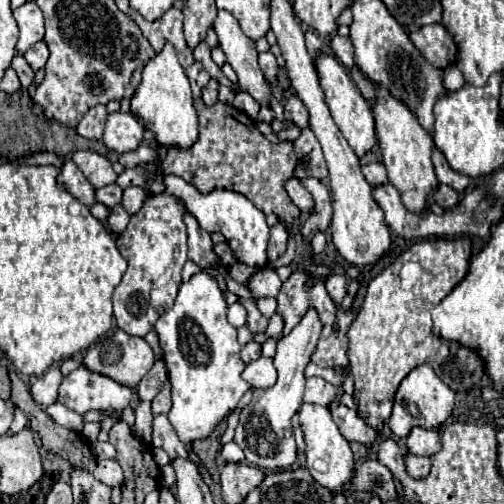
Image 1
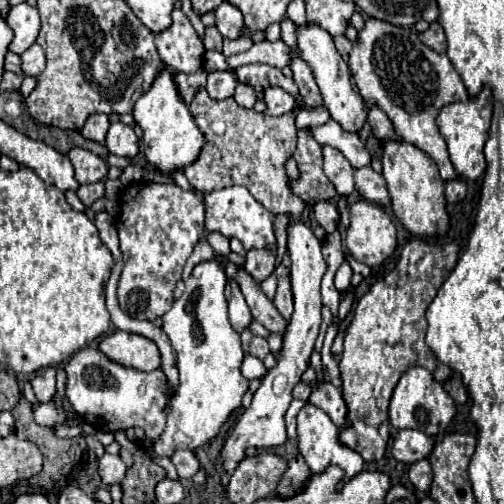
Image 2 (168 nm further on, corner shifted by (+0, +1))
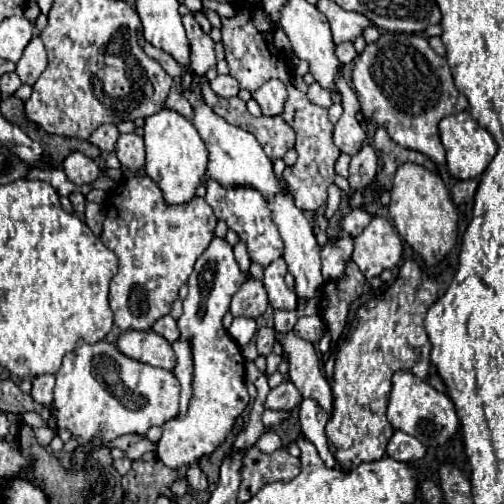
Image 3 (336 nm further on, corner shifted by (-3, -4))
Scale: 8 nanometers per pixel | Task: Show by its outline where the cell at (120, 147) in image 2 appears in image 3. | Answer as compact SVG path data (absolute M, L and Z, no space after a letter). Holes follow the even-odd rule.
M135 133L119 135L115 153L117 153L117 159L121 161L121 165L127 171L137 171L137 169L141 169L145 165L145 145L143 145L143 137L139 137Z

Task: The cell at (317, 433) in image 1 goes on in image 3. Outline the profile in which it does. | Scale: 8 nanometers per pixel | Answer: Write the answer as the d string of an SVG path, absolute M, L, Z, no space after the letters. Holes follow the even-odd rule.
M305 399L299 407L299 421L301 421L301 433L303 437L317 447L319 457L327 467L337 467L337 461L333 453L329 451L329 439L325 433L325 425L329 421L329 413L325 413L317 401Z

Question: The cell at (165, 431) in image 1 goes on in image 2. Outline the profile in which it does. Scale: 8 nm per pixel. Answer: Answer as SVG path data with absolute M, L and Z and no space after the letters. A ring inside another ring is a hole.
M176 450L172 456L172 462L174 462L180 478L192 478L200 468L194 452L190 452L190 450Z

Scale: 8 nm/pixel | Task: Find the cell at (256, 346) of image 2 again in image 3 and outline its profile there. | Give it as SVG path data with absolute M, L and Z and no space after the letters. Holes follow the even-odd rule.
M263 327L257 331L255 335L255 343L257 343L257 351L259 355L269 355L271 349L273 349L273 343L275 343L275 333L271 327Z

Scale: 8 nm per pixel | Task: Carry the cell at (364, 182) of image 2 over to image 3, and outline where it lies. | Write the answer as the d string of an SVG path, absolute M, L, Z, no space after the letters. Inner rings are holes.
M365 145L353 159L349 167L349 185L353 191L367 189L377 175L377 153L371 145Z

